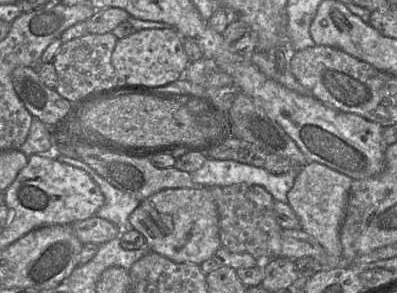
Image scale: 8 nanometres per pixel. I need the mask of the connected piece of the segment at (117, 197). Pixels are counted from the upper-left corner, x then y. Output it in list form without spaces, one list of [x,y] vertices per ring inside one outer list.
[[[56,150],[48,153],[48,156],[45,157],[50,157],[88,173],[101,189],[105,199],[104,204],[99,208],[95,215],[109,220],[119,226],[122,230],[131,229],[129,227],[129,217],[138,207],[140,201],[132,197],[130,194],[115,188],[103,179],[96,171],[80,160],[64,156]]]

